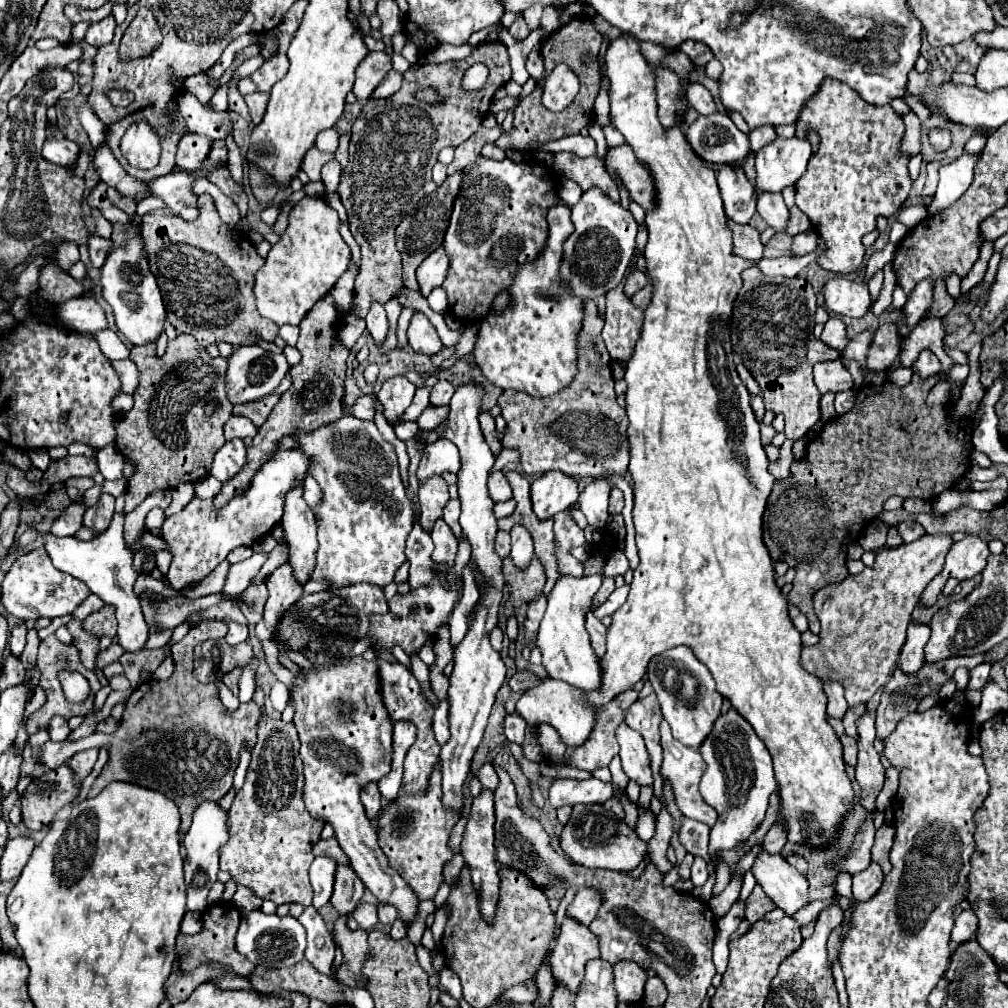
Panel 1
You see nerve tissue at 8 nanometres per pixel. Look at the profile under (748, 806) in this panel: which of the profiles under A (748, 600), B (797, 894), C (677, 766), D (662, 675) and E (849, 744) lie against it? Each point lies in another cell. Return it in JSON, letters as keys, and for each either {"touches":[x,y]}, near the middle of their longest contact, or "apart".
{"A":{"touches":[761,740]},"B":"apart","C":{"touches":[699,791]},"D":{"touches":[710,732]},"E":"apart"}

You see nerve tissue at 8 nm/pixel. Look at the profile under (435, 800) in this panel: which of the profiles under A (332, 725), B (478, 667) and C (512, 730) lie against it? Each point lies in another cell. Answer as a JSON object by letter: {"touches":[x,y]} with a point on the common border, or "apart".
{"A":{"touches":[394,868]},"B":{"touches":[442,794]},"C":"apart"}

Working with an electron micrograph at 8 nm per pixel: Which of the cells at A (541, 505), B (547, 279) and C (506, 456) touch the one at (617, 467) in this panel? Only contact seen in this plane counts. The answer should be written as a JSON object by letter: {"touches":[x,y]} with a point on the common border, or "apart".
{"A":{"touches":[561,472]},"B":{"touches":[576,366]},"C":{"touches":[515,448]}}

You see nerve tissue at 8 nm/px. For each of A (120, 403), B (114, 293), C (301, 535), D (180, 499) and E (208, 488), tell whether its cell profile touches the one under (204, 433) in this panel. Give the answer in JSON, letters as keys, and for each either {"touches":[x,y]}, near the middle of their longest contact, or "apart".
{"A":{"touches":[131,407]},"B":{"touches":[144,344]},"C":"apart","D":{"touches":[180,483]},"E":{"touches":[201,478]}}

